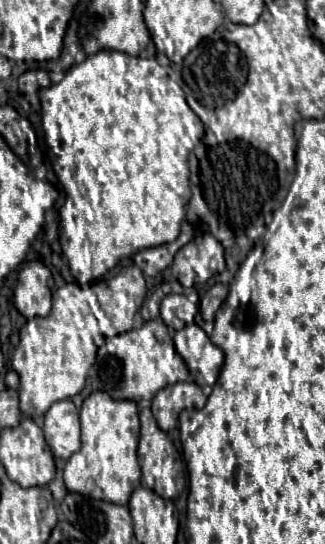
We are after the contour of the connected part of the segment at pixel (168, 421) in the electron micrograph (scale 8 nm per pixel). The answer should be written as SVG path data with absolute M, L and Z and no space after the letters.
M185 381L161 389L151 403L151 411L159 427L163 431L169 431L177 425L179 413L183 409L203 409L205 401L207 397L203 395L203 391L193 381Z

